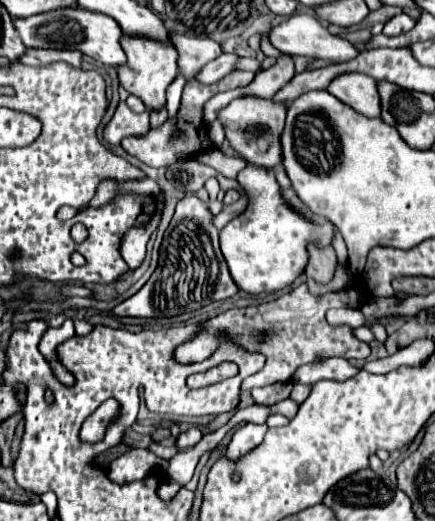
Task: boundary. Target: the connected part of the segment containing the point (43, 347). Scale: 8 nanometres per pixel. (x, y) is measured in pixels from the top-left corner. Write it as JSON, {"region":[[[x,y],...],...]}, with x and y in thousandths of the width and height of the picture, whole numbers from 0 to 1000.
{"region":[[[152,612],[140,630],[113,630],[113,633],[103,633],[103,641],[99,641],[94,656],[90,656],[94,679],[126,699],[126,672],[131,672],[131,664],[140,656],[159,653],[163,645],[172,645],[172,630],[168,630],[168,614],[163,612]]]}

